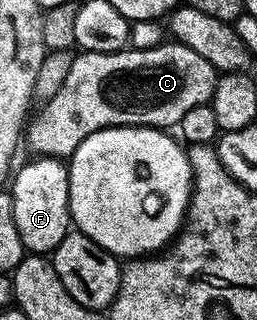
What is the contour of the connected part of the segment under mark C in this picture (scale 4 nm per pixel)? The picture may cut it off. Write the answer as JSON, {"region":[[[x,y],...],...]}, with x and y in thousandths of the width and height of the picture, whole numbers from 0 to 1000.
{"region":[[[642,128],[564,159],[486,153],[300,169],[226,291],[179,313],[156,350],[144,344],[121,363],[101,397],[101,459],[140,472],[125,478],[144,488],[249,503],[292,478],[335,428],[350,428],[350,416],[381,416],[416,397],[681,400],[708,378],[724,341],[755,341],[755,328],[774,322],[821,325],[844,244],[844,222],[802,178],[770,178],[755,153],[681,128]]]}

